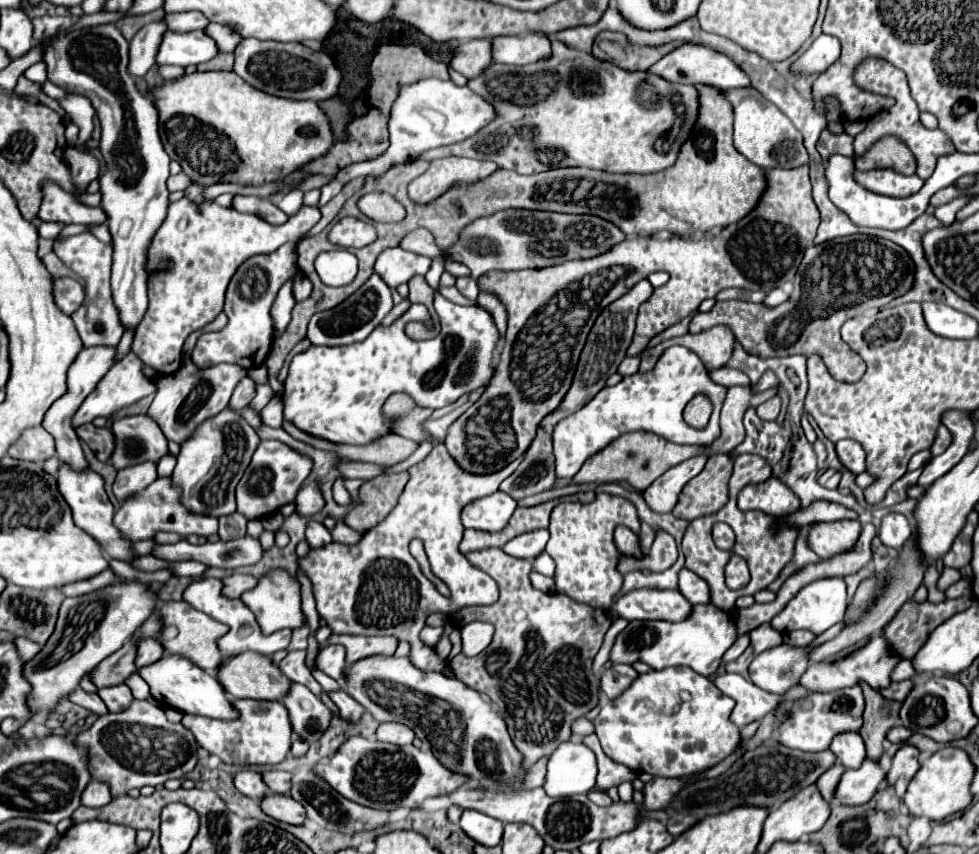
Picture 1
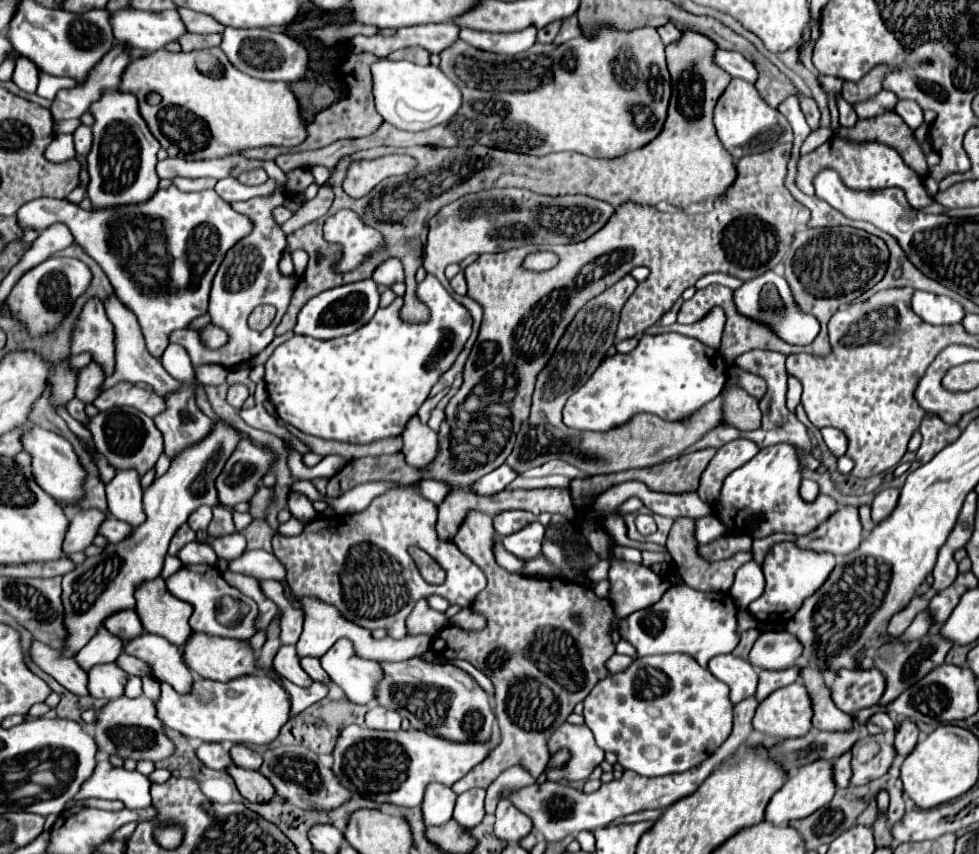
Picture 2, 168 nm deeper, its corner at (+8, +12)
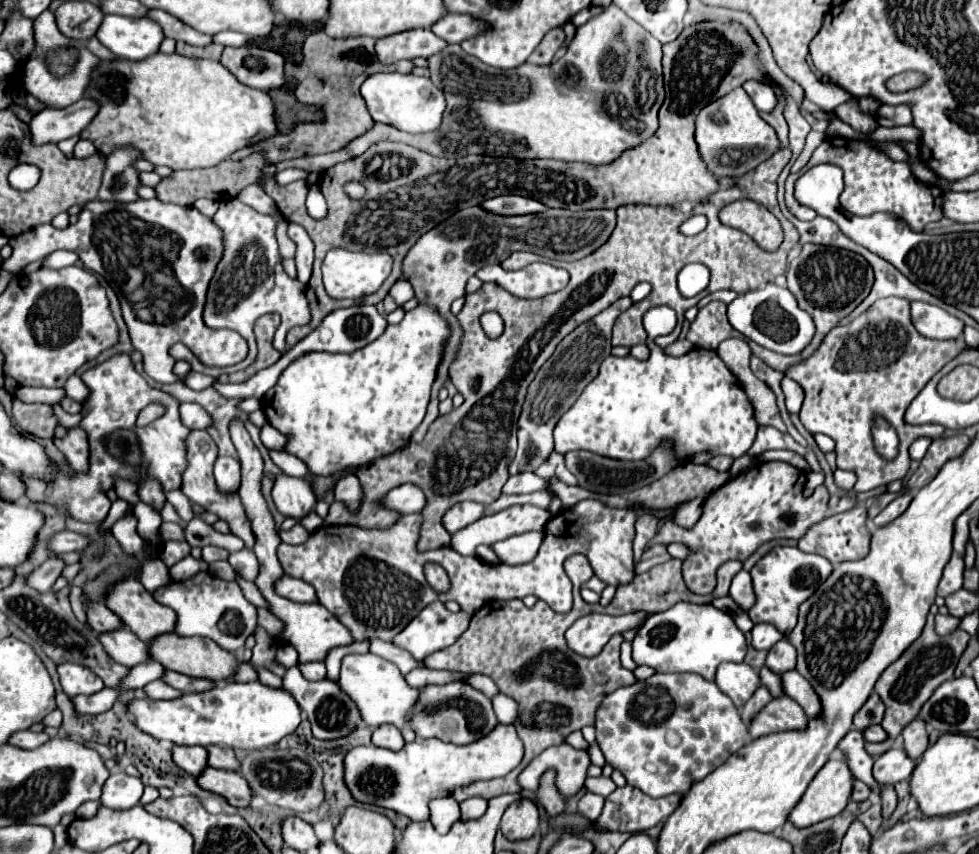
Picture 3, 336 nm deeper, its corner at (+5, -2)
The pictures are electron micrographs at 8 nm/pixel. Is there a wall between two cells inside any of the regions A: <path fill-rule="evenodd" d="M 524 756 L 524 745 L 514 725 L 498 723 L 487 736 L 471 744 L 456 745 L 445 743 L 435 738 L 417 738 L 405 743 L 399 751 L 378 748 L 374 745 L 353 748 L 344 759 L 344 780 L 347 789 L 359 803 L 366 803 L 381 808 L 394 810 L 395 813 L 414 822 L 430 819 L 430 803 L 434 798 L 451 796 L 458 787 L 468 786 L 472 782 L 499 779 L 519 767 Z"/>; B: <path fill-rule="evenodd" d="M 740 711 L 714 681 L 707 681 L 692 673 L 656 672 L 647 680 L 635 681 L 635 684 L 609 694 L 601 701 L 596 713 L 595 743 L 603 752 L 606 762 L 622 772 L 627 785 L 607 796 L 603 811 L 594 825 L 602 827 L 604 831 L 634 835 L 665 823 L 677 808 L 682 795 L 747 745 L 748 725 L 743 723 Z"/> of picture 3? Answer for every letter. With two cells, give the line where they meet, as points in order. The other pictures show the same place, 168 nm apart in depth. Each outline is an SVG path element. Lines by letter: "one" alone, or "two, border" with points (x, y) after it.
A: one
B: two, border (627, 784), (634, 785), (652, 797), (668, 794), (681, 795)

